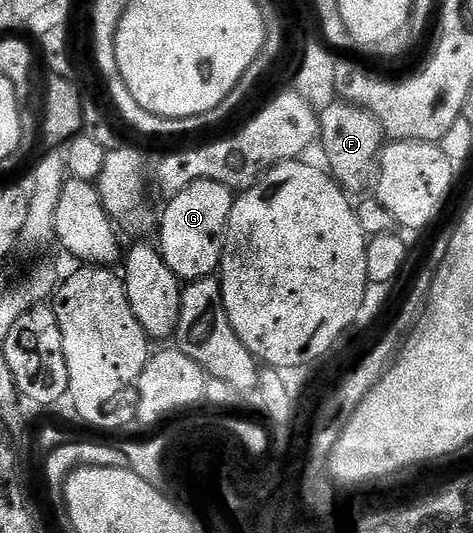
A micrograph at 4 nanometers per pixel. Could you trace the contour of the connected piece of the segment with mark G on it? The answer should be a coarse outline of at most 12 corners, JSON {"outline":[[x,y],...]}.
{"outline":[[196,180],[159,216],[178,280],[220,269],[234,189]]}

